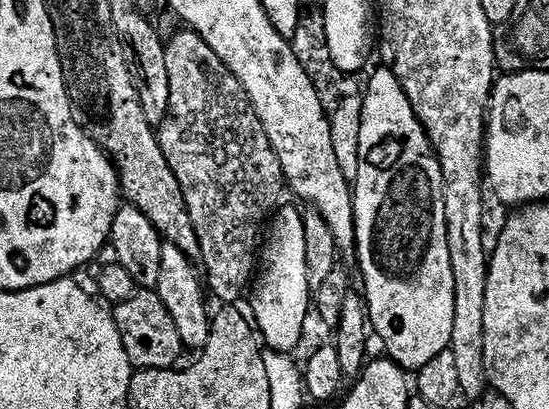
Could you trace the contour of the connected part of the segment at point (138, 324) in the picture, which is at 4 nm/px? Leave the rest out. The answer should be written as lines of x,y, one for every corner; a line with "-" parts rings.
137,290
126,302
115,304
114,314
122,333
122,345
133,368
166,371
179,364
176,362
179,361
180,354
185,354
186,348
182,337
178,337
178,325
174,325
174,317
170,317
166,305
162,305
155,290

